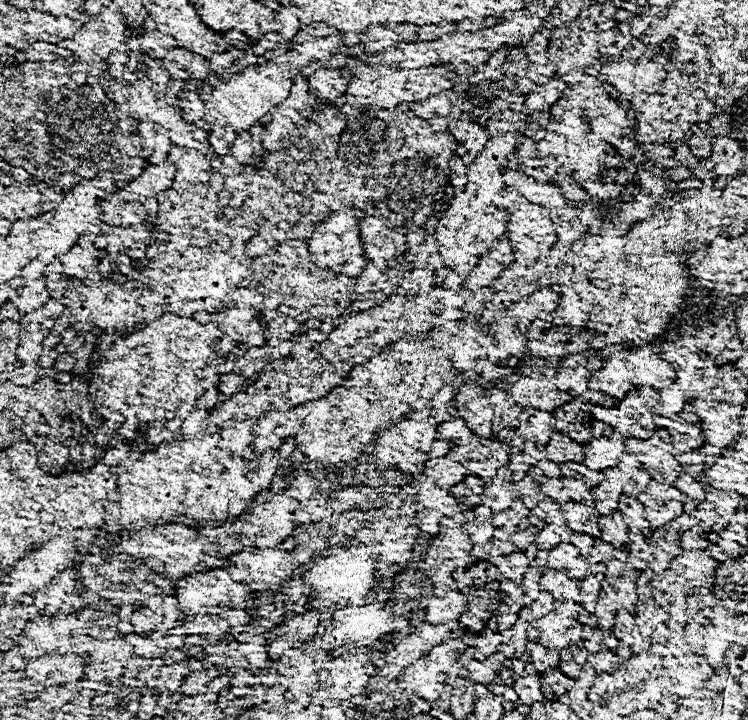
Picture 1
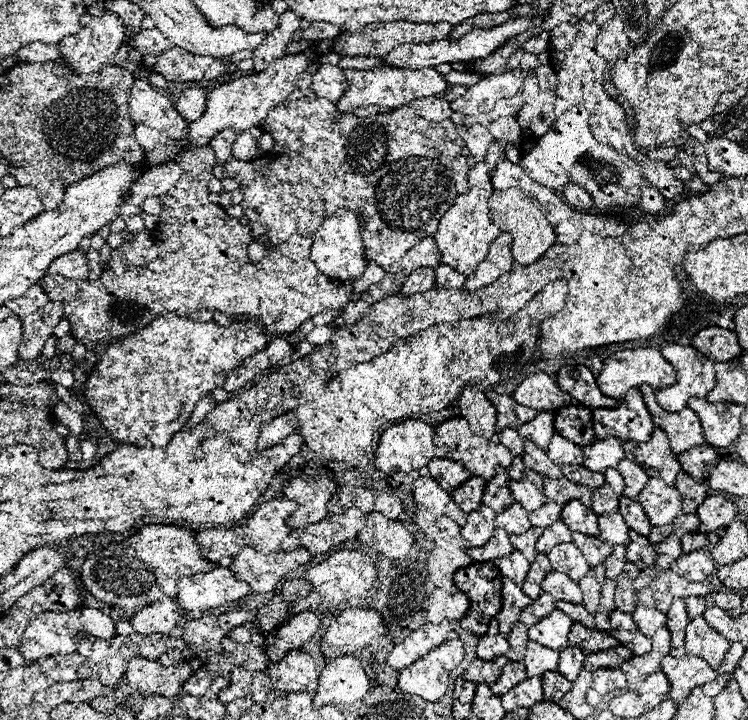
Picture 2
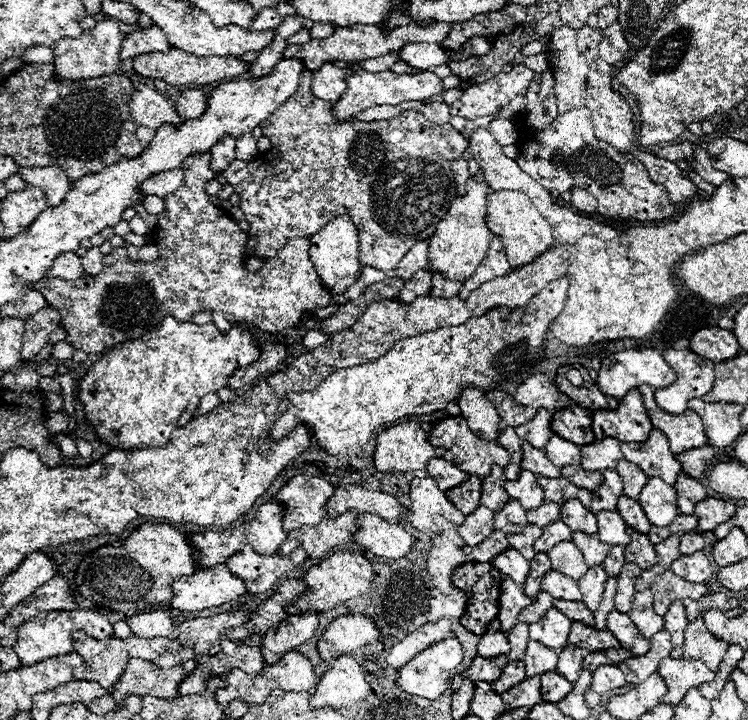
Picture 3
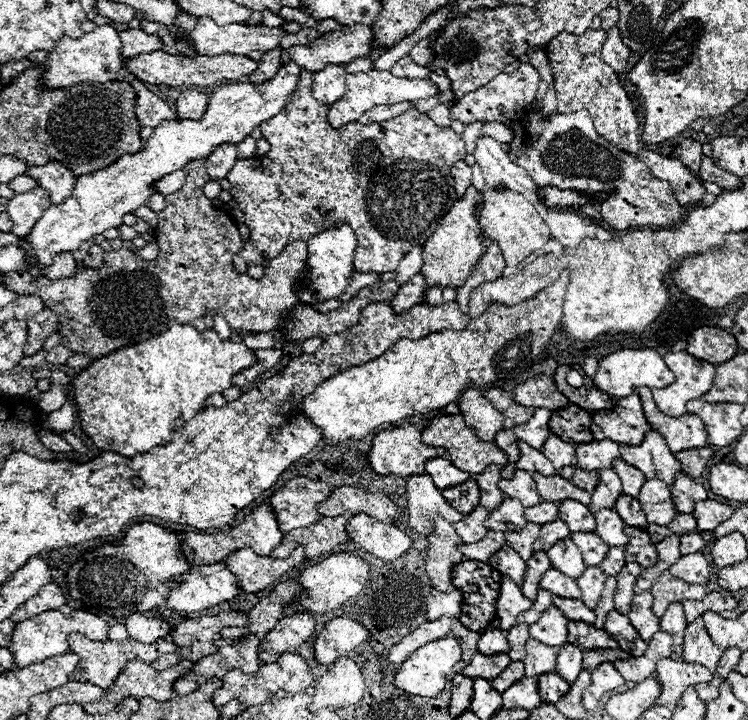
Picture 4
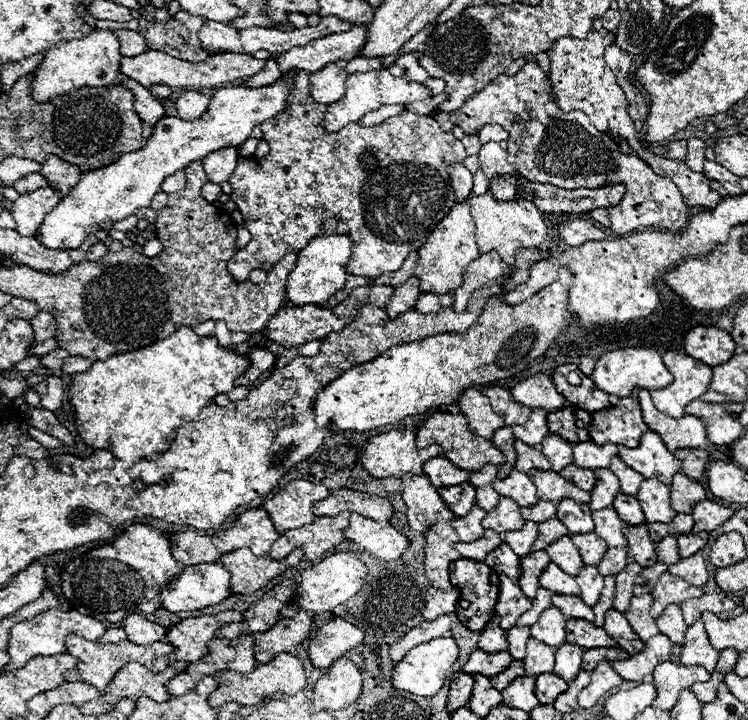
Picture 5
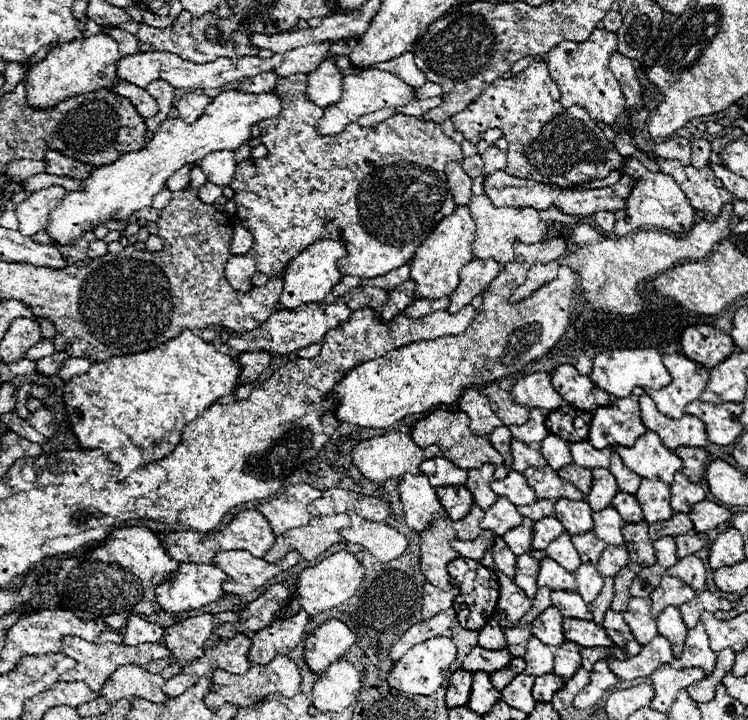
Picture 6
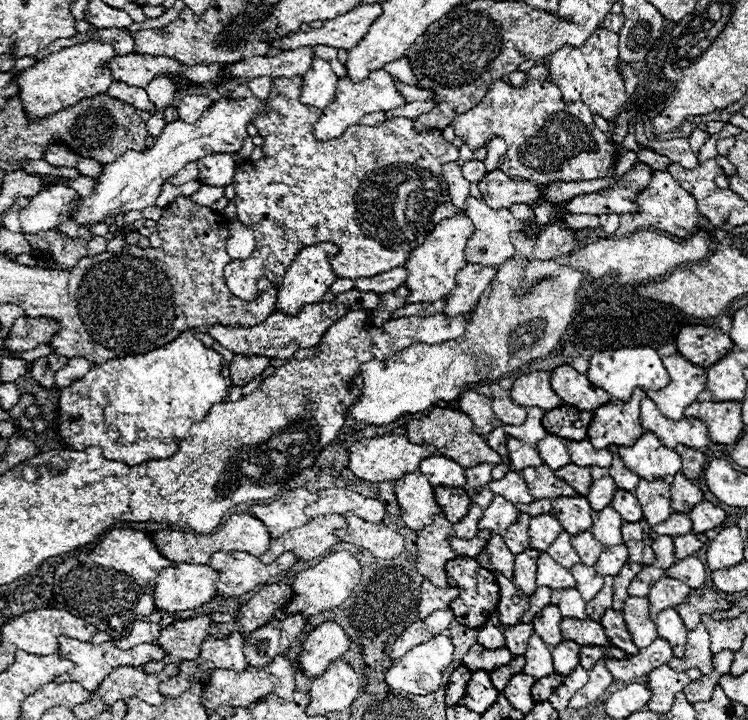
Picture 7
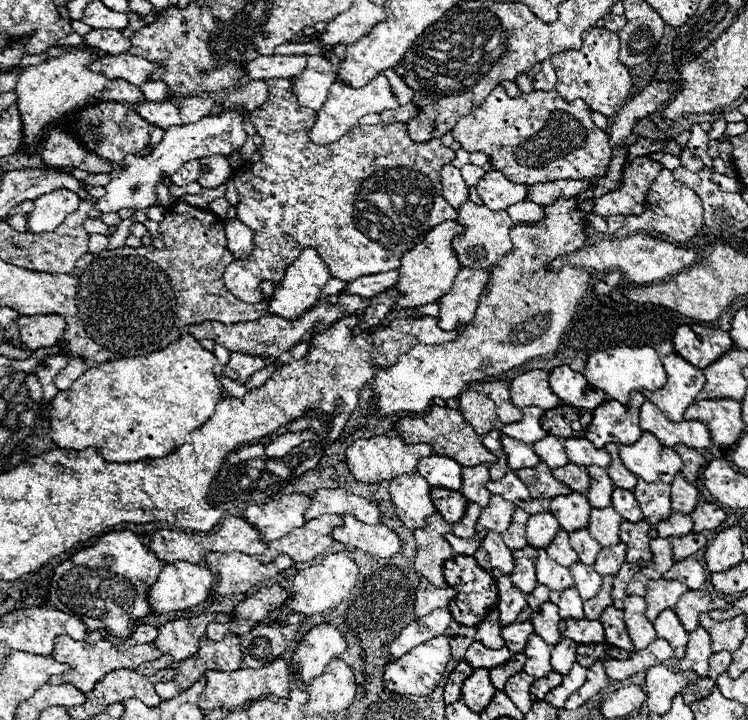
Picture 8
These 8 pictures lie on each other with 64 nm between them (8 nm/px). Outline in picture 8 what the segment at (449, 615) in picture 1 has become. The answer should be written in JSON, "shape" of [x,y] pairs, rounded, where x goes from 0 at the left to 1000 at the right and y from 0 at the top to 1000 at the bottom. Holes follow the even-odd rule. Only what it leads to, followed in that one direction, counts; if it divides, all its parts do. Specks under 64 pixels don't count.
{"shape":[[[561,803],[561,811],[556,817],[556,833],[553,833],[553,850],[556,856],[570,856],[570,850],[578,850],[580,844],[596,844],[599,836],[612,822],[602,814],[583,817],[570,803]]]}

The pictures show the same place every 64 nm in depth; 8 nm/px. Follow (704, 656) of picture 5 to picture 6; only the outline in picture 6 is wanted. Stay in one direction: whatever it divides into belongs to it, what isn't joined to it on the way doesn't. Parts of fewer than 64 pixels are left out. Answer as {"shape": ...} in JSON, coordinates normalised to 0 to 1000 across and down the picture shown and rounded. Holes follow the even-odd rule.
{"shape":[[[933,864],[925,875],[920,875],[912,911],[901,915],[896,924],[904,929],[939,928],[944,936],[949,936],[955,922],[957,922],[957,908],[949,900],[949,886],[941,875],[941,867]]]}

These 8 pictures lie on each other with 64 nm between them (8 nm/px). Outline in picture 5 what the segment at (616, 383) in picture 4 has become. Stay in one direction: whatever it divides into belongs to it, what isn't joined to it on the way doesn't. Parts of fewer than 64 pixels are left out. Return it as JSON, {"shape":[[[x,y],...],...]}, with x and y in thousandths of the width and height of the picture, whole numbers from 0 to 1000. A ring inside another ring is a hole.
{"shape":[[[834,483],[834,486],[818,486],[797,500],[797,511],[789,522],[799,542],[837,553],[845,547],[848,539],[888,539],[898,531],[898,519],[890,514],[885,494],[872,483]]]}

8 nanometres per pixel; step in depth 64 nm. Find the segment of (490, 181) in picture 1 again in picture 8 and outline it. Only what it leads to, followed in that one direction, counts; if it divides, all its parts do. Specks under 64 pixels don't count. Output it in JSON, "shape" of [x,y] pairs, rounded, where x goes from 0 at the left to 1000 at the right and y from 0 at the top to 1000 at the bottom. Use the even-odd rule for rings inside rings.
{"shape":[[[591,308],[586,314],[580,314],[561,339],[556,339],[551,347],[537,353],[535,361],[535,372],[532,372],[532,392],[527,394],[527,400],[537,408],[532,414],[532,419],[524,425],[524,431],[535,433],[543,428],[561,428],[564,422],[580,422],[586,419],[596,406],[602,406],[604,392],[615,375],[615,367],[602,344],[602,333],[607,325],[620,322],[620,317],[610,308]]]}

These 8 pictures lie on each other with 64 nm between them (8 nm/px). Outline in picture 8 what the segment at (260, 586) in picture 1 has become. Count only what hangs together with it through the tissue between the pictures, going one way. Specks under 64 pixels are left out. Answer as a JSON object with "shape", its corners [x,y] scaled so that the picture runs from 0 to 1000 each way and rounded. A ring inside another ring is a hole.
{"shape":[[[281,767],[275,769],[273,783],[286,800],[281,822],[307,828],[307,825],[326,825],[340,811],[374,797],[393,781],[388,772],[372,772],[361,783],[348,783],[340,772],[324,767],[307,767],[307,769]]]}

